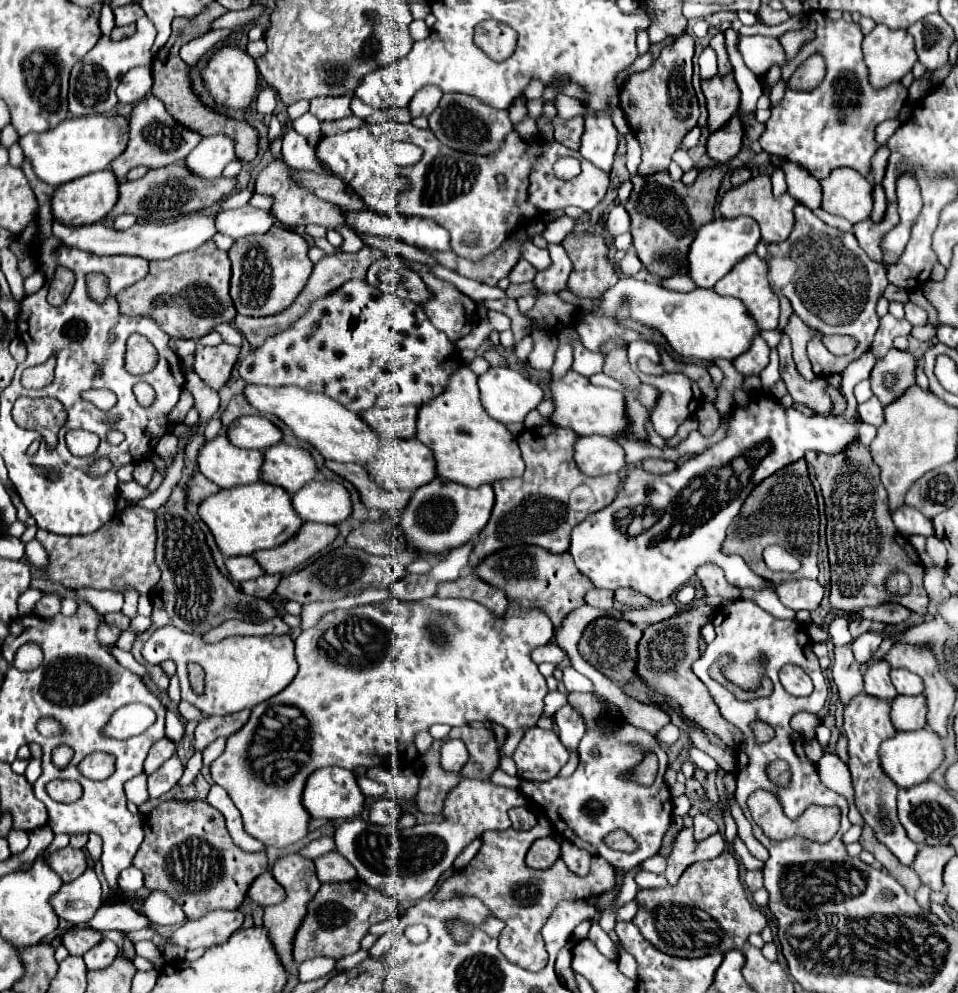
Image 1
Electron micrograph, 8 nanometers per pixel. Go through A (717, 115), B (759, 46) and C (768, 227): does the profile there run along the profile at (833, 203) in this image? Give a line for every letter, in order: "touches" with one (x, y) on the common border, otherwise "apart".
A: apart
B: touches (830, 172)
C: apart

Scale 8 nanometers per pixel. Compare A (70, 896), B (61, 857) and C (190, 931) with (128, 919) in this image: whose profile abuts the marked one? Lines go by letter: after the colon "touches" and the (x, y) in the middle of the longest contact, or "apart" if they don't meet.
A: touches (93, 915)
B: apart
C: apart

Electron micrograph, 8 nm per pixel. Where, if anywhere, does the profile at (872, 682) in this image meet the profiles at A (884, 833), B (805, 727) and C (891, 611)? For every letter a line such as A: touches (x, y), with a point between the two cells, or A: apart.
A: touches (876, 697)
B: apart
C: apart

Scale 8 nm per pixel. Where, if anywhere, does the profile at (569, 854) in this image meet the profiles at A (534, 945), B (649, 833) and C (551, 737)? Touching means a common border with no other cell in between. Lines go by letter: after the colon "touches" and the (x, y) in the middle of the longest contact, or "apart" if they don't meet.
A: touches (574, 871)
B: touches (579, 846)
C: apart

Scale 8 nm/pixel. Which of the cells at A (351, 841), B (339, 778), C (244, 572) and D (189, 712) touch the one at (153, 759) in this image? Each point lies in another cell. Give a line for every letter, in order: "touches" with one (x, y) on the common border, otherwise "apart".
A: apart
B: apart
C: apart
D: apart

